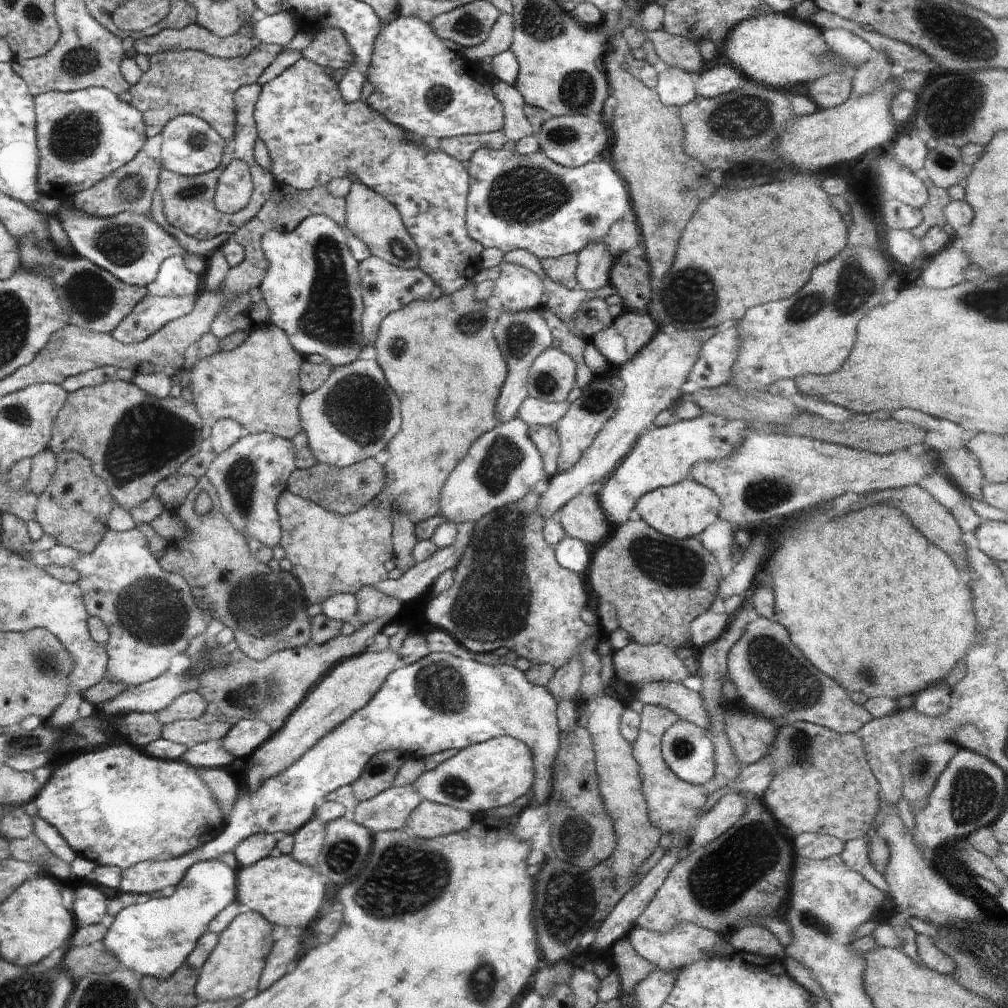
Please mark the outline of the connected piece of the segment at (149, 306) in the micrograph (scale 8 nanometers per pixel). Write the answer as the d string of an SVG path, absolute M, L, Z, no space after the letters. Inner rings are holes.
M147 295L111 335L127 344L142 342L158 333L168 322L190 313L195 308L195 300L192 297Z

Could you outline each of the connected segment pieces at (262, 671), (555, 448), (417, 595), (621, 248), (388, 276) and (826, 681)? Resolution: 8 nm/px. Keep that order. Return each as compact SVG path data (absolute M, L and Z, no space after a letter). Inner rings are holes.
M374 619L363 627L358 627L354 634L340 634L321 645L306 644L276 651L259 661L246 657L240 649L232 651L227 665L208 669L199 678L196 691L207 700L208 711L208 714L204 713L202 721L233 724L242 719L260 719L267 723L284 722L334 666L366 651L374 636L381 632L386 623L386 619Z
M531 424L528 427L528 436L541 452L544 472L547 478L550 478L557 472L557 460L561 448L558 433L551 426Z
M474 522L457 524L456 540L446 548L436 549L426 560L412 565L397 579L386 579L374 586L398 597L407 606L420 602L445 570L454 570L474 534Z
M632 208L626 214L612 224L606 238L603 240L609 251L613 254L613 260L629 248L634 248L638 243L642 243L638 224L636 224L635 212Z
M370 255L359 263L361 295L363 296L363 313L361 316L361 331L366 346L373 346L382 320L392 311L406 306L414 301L440 298L443 290L425 272L418 269L404 269L382 257Z
M754 616L745 626L740 640L729 650L727 674L730 681L738 686L738 694L753 713L769 718L778 727L788 720L808 721L822 725L837 733L857 733L862 725L873 716L864 708L850 700L848 692L836 684L832 678L818 672L790 642L788 630L769 619ZM774 684L780 694L774 694Z

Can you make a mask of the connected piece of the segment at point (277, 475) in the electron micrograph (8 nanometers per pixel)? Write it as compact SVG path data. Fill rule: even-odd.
M248 433L228 450L218 453L206 476L217 490L223 515L248 539L256 539L262 548L274 548L282 538L277 500L287 490L290 473L297 468L291 439L275 434Z

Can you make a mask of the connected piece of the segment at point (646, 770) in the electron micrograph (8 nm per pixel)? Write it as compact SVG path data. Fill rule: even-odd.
M644 705L642 713L639 714L639 735L633 746L633 755L637 760L641 781L643 782L644 798L647 802L649 819L655 827L659 828L662 835L672 836L674 843L683 839L688 841L690 832L701 814L703 807L707 804L709 792L703 785L693 785L678 778L668 768L661 753L661 738L677 720L677 716L664 707L656 705Z

